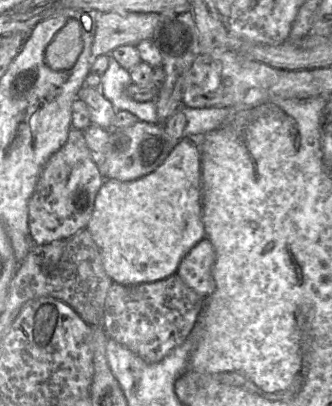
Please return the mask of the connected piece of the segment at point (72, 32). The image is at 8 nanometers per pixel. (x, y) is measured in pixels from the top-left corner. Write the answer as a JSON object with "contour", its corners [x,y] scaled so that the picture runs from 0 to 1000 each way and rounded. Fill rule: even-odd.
{"contour":[[[208,52],[166,89],[136,126],[136,153],[166,172],[220,165],[250,126],[244,52]]]}

